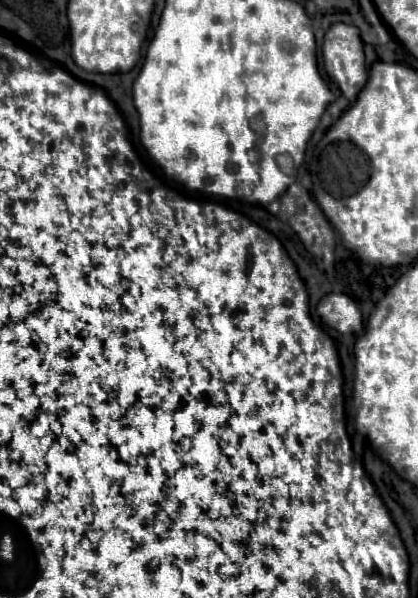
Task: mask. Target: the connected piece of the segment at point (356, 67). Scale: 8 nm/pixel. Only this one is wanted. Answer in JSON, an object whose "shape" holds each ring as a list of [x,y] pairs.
{"shape":[[[332,24],[324,34],[322,58],[326,74],[340,86],[342,94],[350,102],[356,100],[368,78],[358,28],[348,24]]]}

